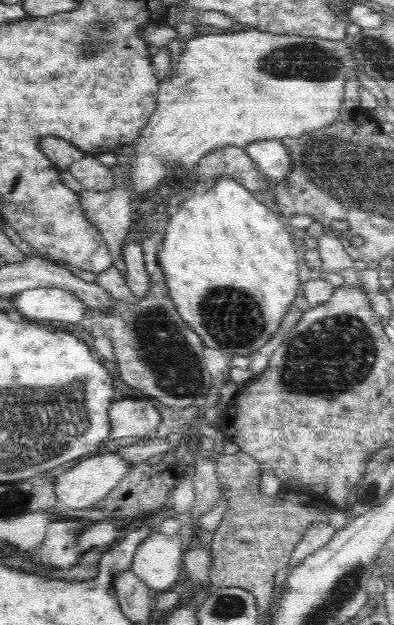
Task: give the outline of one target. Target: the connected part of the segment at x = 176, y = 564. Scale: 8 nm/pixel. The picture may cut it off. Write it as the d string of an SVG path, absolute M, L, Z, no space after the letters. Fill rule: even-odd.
M158 530L149 534L133 556L131 570L152 591L164 592L181 578L183 550L188 546L182 531L169 538Z

